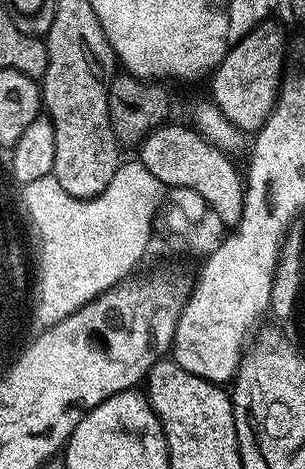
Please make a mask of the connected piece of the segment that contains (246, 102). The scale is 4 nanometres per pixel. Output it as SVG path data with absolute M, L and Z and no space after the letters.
M269 19L260 22L256 28L251 29L241 41L230 50L224 57L219 67L211 74L212 97L216 108L222 111L224 118L233 125L234 128L241 131L259 131L264 126L272 109L276 106L276 98L280 92L284 66L286 64L286 41L284 45L284 33L275 25L275 20Z

